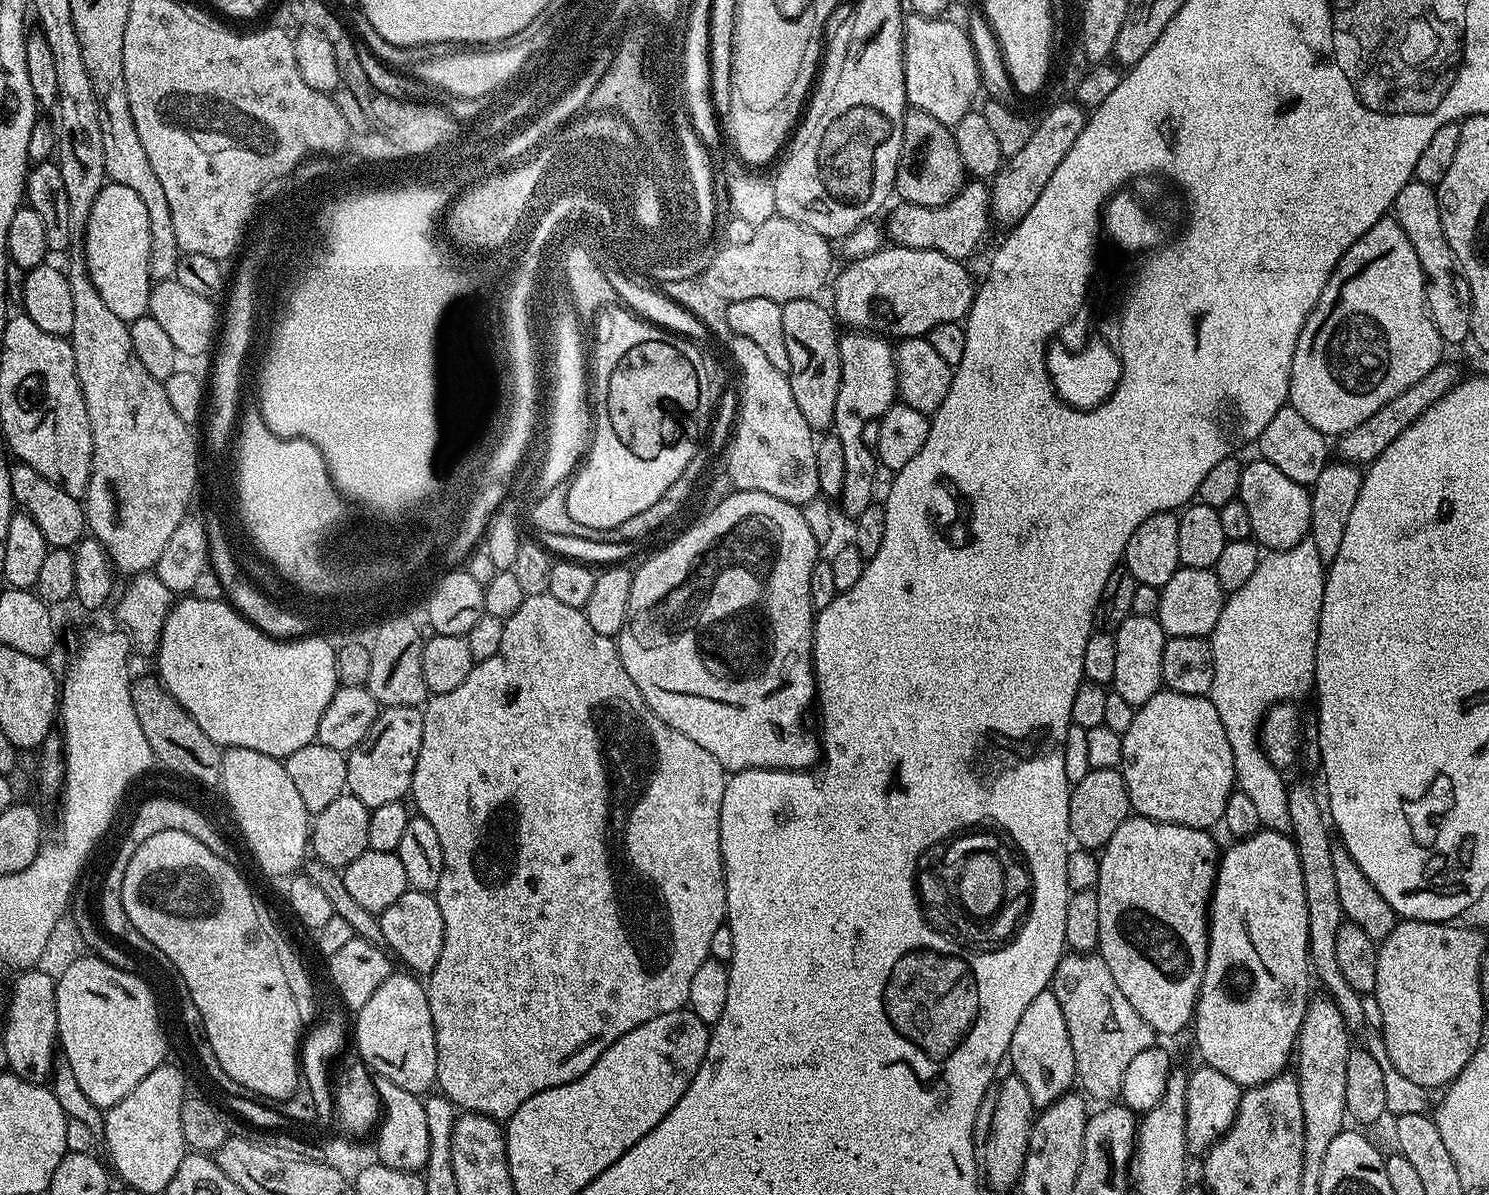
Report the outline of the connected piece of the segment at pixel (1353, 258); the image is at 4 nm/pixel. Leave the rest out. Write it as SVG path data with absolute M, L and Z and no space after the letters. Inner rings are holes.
M1386 215L1378 222L1374 222L1374 226L1370 226L1370 230L1366 230L1366 234L1362 234L1362 238L1358 238L1358 242L1350 246L1350 250L1346 250L1346 254L1330 274L1326 282L1326 290L1322 290L1322 298L1318 298L1314 310L1306 318L1302 326L1302 334L1298 334L1298 346L1294 346L1288 404L1294 410L1298 410L1298 414L1302 414L1302 418L1306 418L1310 426L1314 426L1314 430L1318 430L1323 436L1329 438L1339 438L1345 432L1354 430L1354 426L1362 426L1362 422L1366 422L1370 414L1382 410L1382 406L1386 406L1390 398L1398 398L1398 394L1410 390L1410 386L1414 386L1418 378L1426 378L1426 374L1430 374L1430 370L1434 370L1434 366L1441 363L1440 351L1445 351L1445 348L1446 345L1440 339L1438 330L1428 313L1428 303L1424 293L1424 275L1422 266L1418 262L1418 254L1414 254L1414 246L1410 246L1410 238L1406 238L1406 230L1402 230L1402 226L1391 215Z

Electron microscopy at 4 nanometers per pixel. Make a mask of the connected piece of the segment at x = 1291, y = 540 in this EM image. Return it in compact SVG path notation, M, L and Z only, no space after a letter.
M1259 458L1247 461L1242 470L1239 499L1250 513L1250 526L1257 544L1265 549L1281 552L1298 546L1308 536L1310 526L1311 491L1305 485L1293 482L1270 462Z

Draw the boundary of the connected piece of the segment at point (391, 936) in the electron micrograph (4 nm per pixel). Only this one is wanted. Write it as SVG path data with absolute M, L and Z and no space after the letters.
M406 891L402 894L402 898L398 898L398 902L386 906L386 910L379 913L378 917L384 935L384 944L397 961L400 959L405 964L401 964L405 969L416 974L427 974L434 970L442 954L444 923L442 910L438 910L438 902L433 893Z

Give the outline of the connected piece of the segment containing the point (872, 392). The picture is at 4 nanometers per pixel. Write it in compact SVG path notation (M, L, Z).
M848 330L840 336L840 385L831 431L838 442L842 442L842 455L846 461L846 478L842 478L838 503L849 518L860 516L862 510L874 502L872 491L876 488L878 461L873 449L862 442L862 429L866 427L866 422L884 416L886 410L890 410L890 406L898 400L896 354L893 345L887 342L883 335L863 330Z

